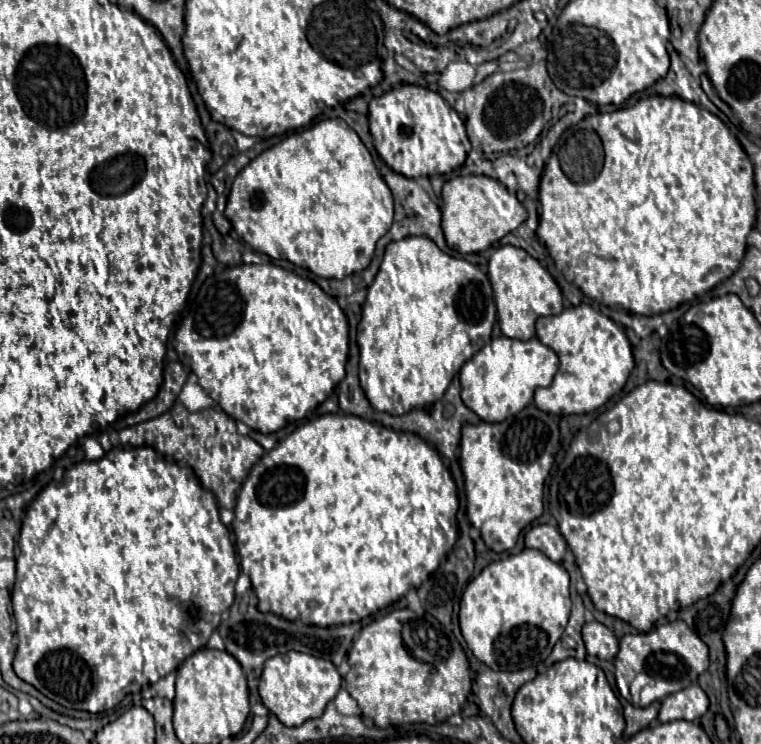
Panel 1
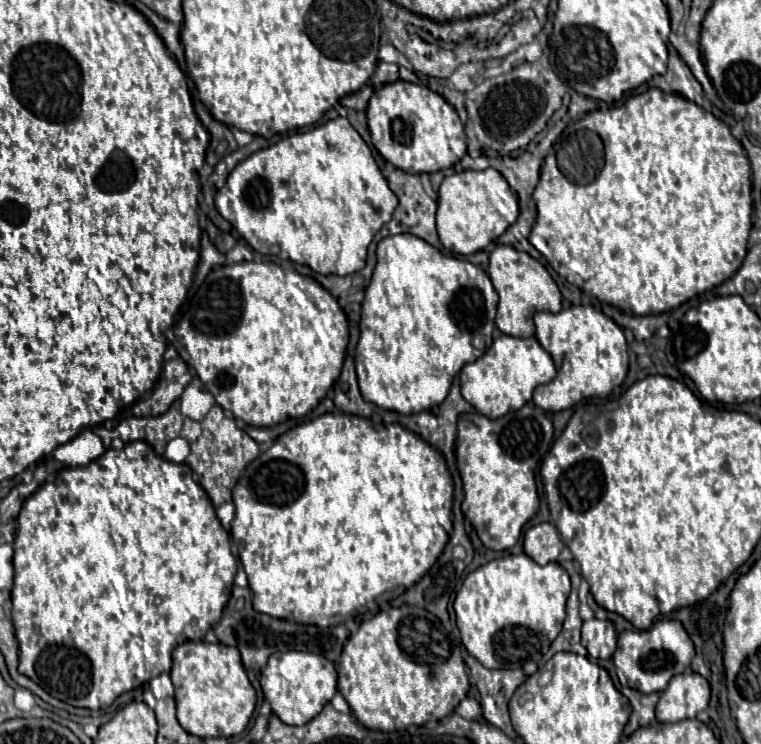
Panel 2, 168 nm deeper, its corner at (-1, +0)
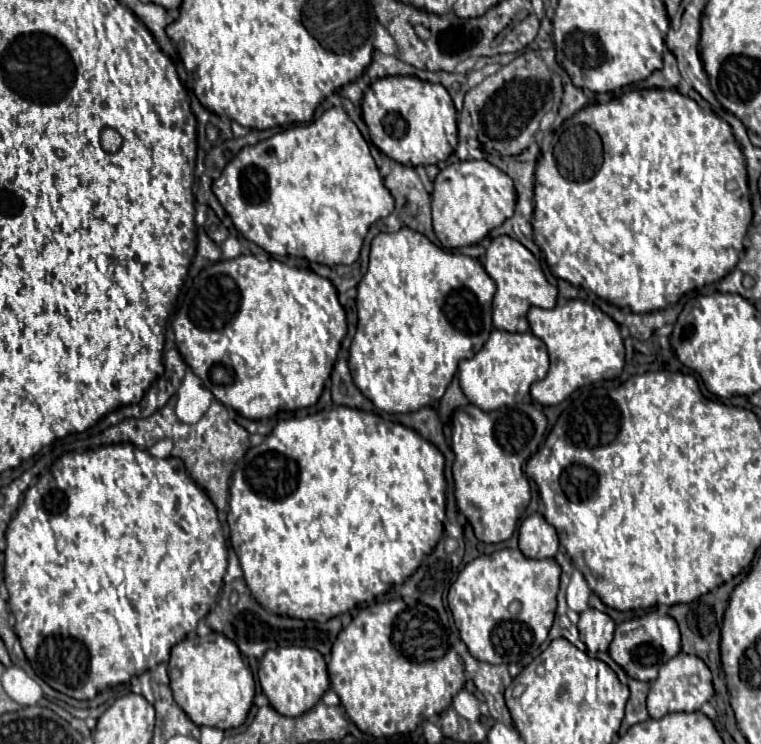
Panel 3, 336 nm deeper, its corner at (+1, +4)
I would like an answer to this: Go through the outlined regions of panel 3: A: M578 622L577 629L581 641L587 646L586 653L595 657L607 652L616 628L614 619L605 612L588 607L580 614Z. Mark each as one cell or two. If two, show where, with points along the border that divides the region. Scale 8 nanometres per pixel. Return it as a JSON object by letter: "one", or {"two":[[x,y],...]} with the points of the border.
{"A":"one"}

